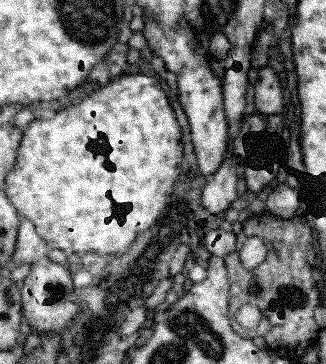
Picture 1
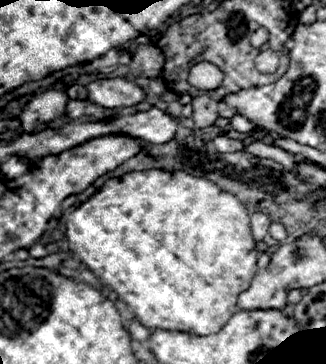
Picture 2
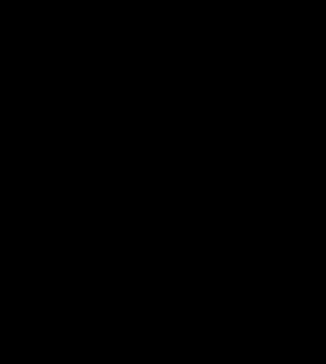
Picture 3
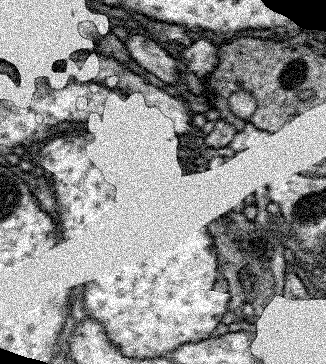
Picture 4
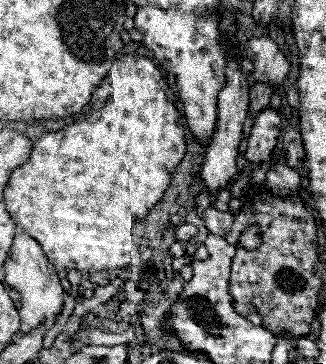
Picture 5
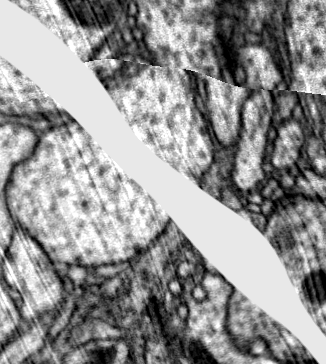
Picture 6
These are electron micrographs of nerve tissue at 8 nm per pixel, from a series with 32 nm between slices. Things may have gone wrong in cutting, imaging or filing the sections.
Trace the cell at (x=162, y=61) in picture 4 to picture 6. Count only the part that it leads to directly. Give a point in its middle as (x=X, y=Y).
(x=290, y=135)

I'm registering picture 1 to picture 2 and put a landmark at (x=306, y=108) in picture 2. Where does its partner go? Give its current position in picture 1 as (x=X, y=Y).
(x=193, y=340)

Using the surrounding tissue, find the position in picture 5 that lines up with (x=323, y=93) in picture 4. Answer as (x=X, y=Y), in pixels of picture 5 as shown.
(x=281, y=315)

